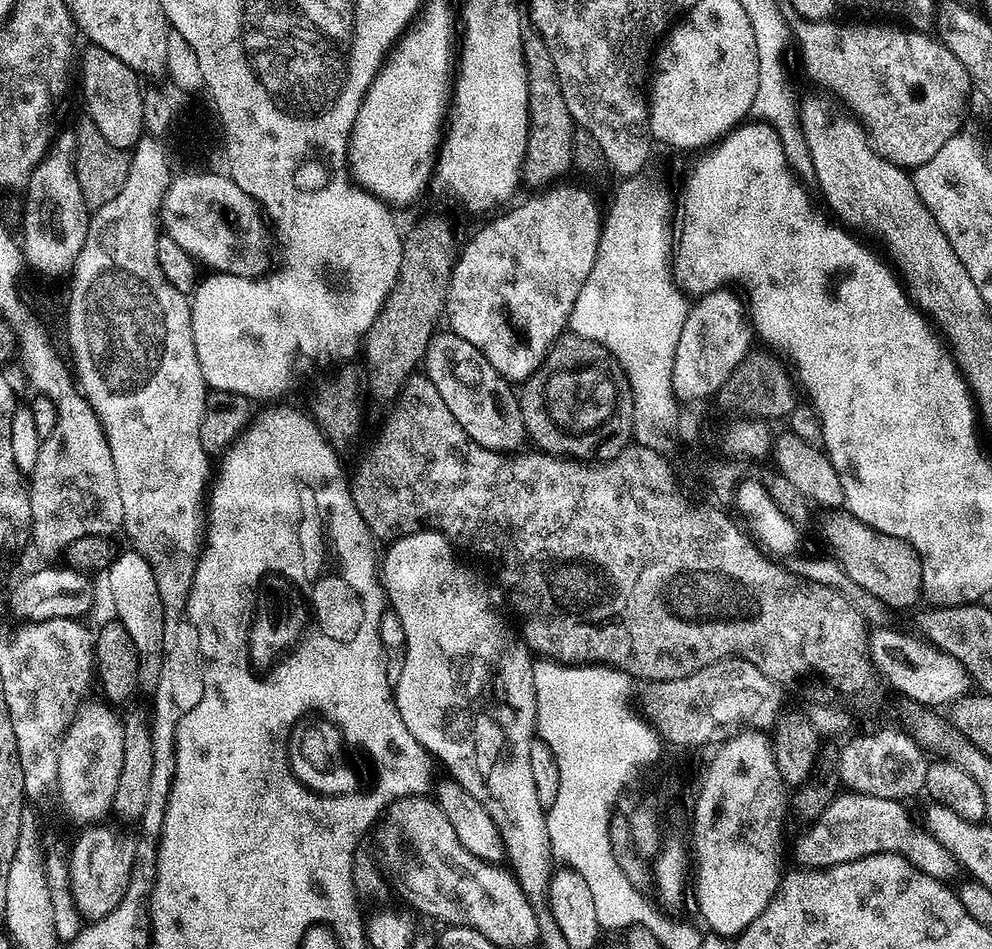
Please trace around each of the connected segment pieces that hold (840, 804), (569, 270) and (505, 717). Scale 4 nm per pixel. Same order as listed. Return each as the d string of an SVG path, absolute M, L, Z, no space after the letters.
M847 790L837 794L819 817L807 825L808 828L796 840L796 845L791 845L790 852L796 855L796 860L801 869L815 870L818 868L829 868L842 862L850 862L858 858L866 858L870 854L898 854L906 858L922 874L930 874L936 880L947 881L948 876L958 872L956 859L940 843L929 835L926 828L919 823L916 824L908 817L908 812L903 808L904 804L899 800L887 800L861 792L850 792Z
M556 182L553 183L551 186L541 187L539 190L534 191L536 193L534 193L533 196L529 198L529 200L522 201L521 204L517 206L517 208L509 207L507 210L501 211L499 214L493 215L491 219L489 219L493 220L490 221L489 224L482 225L481 228L478 229L477 232L474 233L473 236L465 242L464 249L462 249L462 247L459 249L458 255L455 257L455 263L452 266L452 276L449 278L448 295L446 303L446 320L448 318L447 327L451 329L451 331L457 332L457 334L460 335L462 338L466 338L466 342L470 342L474 346L478 346L478 350L482 350L484 352L484 356L490 362L490 366L494 366L494 370L498 370L498 374L502 374L505 380L509 382L523 382L527 380L528 377L532 375L533 370L536 367L538 367L539 364L542 363L542 361L544 361L544 355L548 353L548 349L551 348L552 345L560 339L562 333L565 331L565 329L568 328L568 319L570 318L570 314L574 310L574 302L578 298L578 290L582 290L582 286L586 282L586 278L590 274L590 270L594 270L594 258L598 254L598 242L600 241L600 226L602 223L602 204L600 208L599 202L596 201L595 194L592 193L590 189L583 188L583 186L580 184L560 183L564 182Z
M421 530L412 532L409 536L397 536L395 540L387 545L388 548L382 552L382 583L384 585L384 595L391 611L398 614L402 622L402 630L406 634L406 646L404 647L404 665L402 674L394 681L394 695L398 714L402 716L402 722L410 729L410 734L418 738L418 742L424 749L432 753L433 757L441 765L448 767L448 772L453 781L461 784L482 806L486 806L486 814L494 818L494 826L498 826L500 837L504 843L504 853L507 863L510 865L513 875L522 886L522 890L527 892L529 897L536 898L536 895L547 893L548 883L552 880L554 871L554 857L550 838L548 837L548 817L542 802L538 802L538 790L534 787L534 777L530 770L530 742L536 736L536 691L534 690L534 663L533 653L527 644L524 643L523 635L500 613L500 608L496 605L496 596L492 593L492 588L488 585L488 580L484 576L479 576L468 564L463 564L456 557L457 549L453 541L449 540L443 532L439 530Z

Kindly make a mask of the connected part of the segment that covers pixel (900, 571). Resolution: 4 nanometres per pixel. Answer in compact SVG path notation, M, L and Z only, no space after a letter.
M836 510L825 516L828 517L824 520L824 534L832 546L833 553L831 552L831 555L843 568L844 575L849 576L854 582L858 582L858 586L862 586L862 590L866 590L866 594L873 596L883 607L885 604L888 608L908 608L911 604L919 605L921 603L919 600L922 600L924 590L922 562L919 554L905 540L894 538L890 534L882 534L878 530L866 526L866 522L862 522L847 510Z

